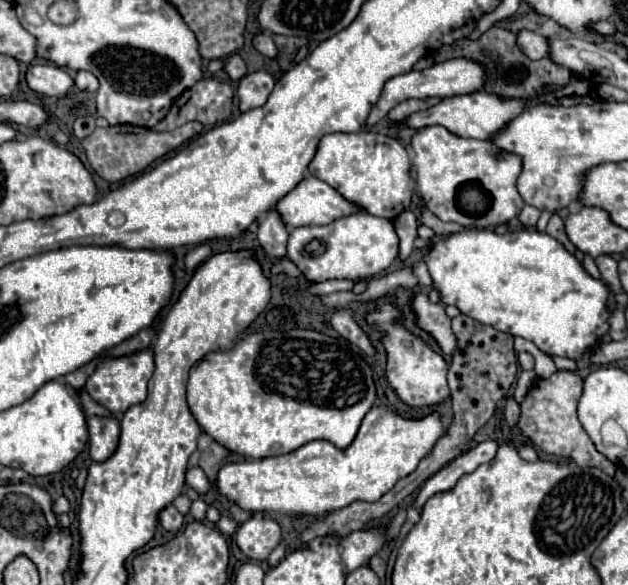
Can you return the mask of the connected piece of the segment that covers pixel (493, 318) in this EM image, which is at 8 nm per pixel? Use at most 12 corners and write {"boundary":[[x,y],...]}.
{"boundary":[[464,229],[424,255],[444,305],[546,355],[608,333],[554,237]]}

